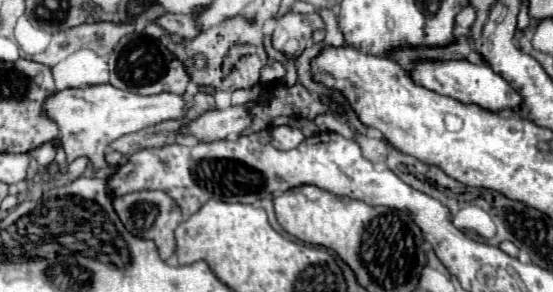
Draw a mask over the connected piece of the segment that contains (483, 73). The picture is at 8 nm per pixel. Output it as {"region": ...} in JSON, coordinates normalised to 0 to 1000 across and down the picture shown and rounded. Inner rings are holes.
{"region":[[[763,205],[741,240],[741,267],[781,315],[857,349],[882,377],[933,377],[944,349],[940,322],[904,253],[879,219],[850,219],[846,205]]]}

